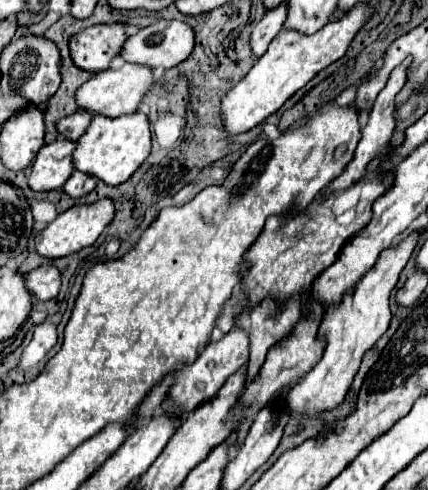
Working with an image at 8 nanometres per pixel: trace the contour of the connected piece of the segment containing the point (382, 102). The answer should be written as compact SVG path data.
M407 57L399 67L393 69L393 73L391 73L389 81L387 81L387 85L383 87L383 91L377 95L377 99L375 99L375 103L373 103L373 109L371 109L371 113L369 113L369 121L367 121L367 125L365 125L363 131L361 131L361 141L359 141L359 145L357 145L357 151L355 151L353 161L345 167L345 171L343 171L335 181L329 183L329 187L351 187L357 179L361 179L361 175L365 173L367 163L369 163L369 161L377 155L377 151L379 151L381 147L385 147L385 143L391 139L393 127L395 127L395 95L397 95L397 93L403 89L403 85L407 83L407 69L409 69L409 65L411 65L411 59Z

